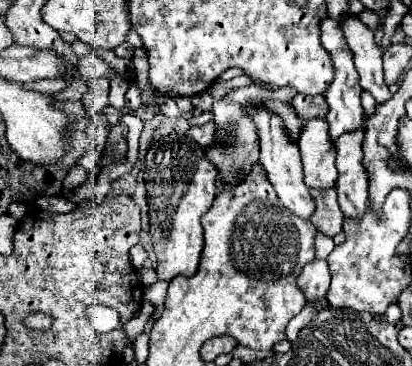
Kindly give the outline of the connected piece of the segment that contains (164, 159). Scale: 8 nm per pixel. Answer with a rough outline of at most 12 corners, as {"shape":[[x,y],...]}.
{"shape":[[199,145],[147,151],[157,281],[191,277],[219,193]]}

